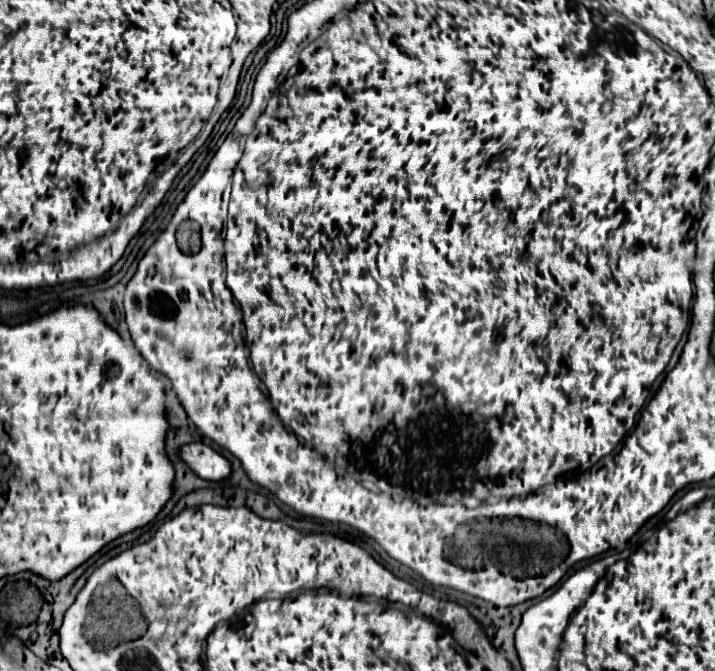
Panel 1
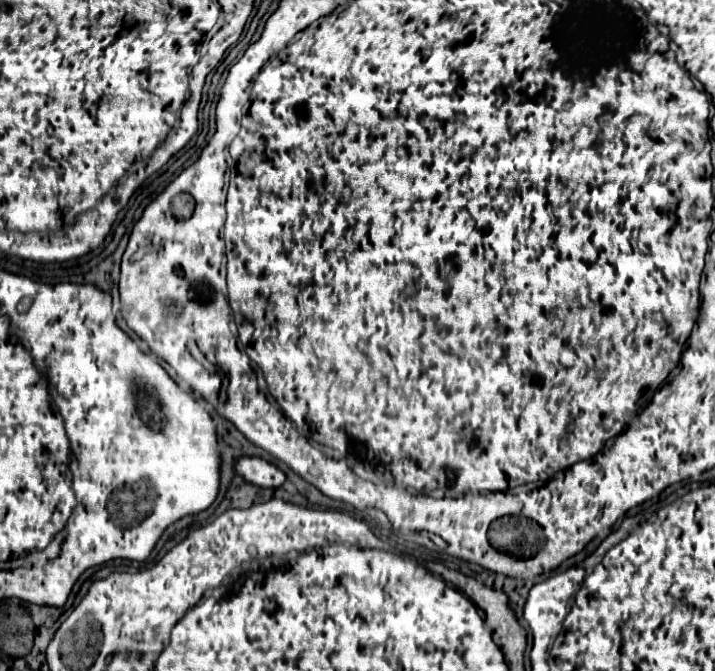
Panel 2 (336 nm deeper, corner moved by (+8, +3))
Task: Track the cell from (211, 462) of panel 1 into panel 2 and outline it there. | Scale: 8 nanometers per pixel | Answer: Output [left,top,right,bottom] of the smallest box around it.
[236,457,286,487]

